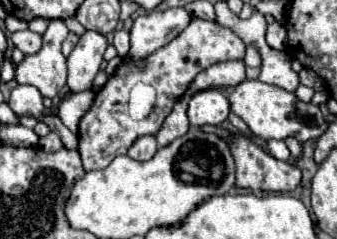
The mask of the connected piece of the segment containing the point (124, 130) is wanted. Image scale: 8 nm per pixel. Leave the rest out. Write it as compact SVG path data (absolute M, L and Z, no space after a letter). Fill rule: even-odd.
M193 19L187 29L175 37L165 47L157 49L145 59L123 59L123 63L117 67L117 71L107 79L107 83L101 87L101 91L95 95L95 101L91 109L85 113L85 117L79 123L79 153L83 159L85 171L93 169L105 169L115 157L125 155L129 147L143 135L155 135L171 107L177 99L181 99L191 85L191 81L207 69L213 63L231 61L231 59L243 59L245 55L245 43L239 35L235 35L229 27L223 27L215 21L205 19ZM137 83L155 85L157 91L157 105L151 109L151 113L145 119L133 119L129 115L129 91ZM161 95L167 99L161 101Z

